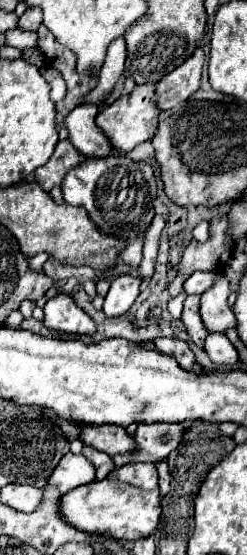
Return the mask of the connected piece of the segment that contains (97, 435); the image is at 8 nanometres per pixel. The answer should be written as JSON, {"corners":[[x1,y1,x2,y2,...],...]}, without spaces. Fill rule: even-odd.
{"corners":[[83,424,81,432,79,432,79,440,85,446,95,446,97,450,115,456,115,454,123,454,135,448,133,438,125,432,125,428,115,426,115,424]]}

